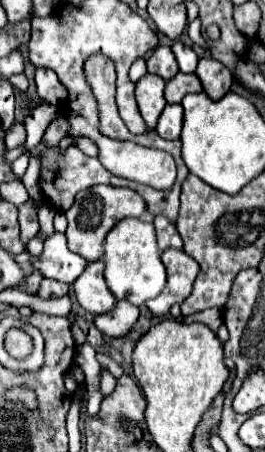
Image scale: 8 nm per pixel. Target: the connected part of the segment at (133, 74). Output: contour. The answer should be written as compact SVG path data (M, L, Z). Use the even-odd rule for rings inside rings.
M139 57L133 65L131 65L131 71L129 71L129 77L131 77L131 81L133 83L137 83L143 75L147 73L147 67L145 67L145 59L143 57Z

